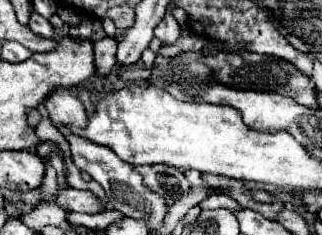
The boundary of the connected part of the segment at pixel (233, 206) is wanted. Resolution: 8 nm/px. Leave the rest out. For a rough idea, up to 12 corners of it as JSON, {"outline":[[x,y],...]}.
{"outline":[[226,194],[206,198],[200,202],[200,208],[228,208],[234,212],[242,210],[242,206]]}

